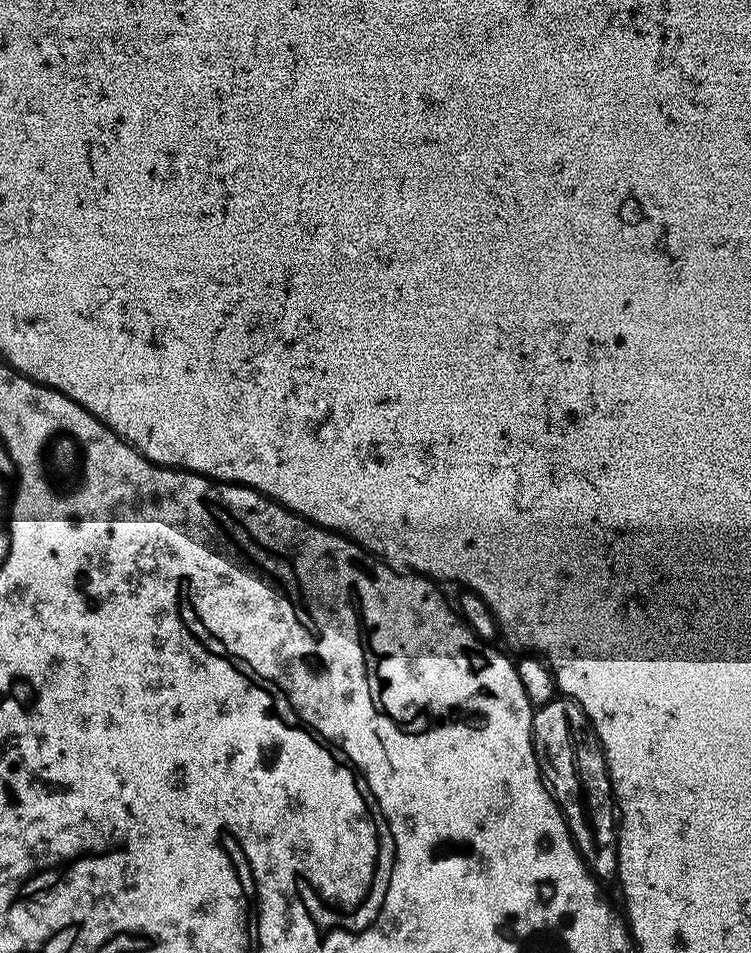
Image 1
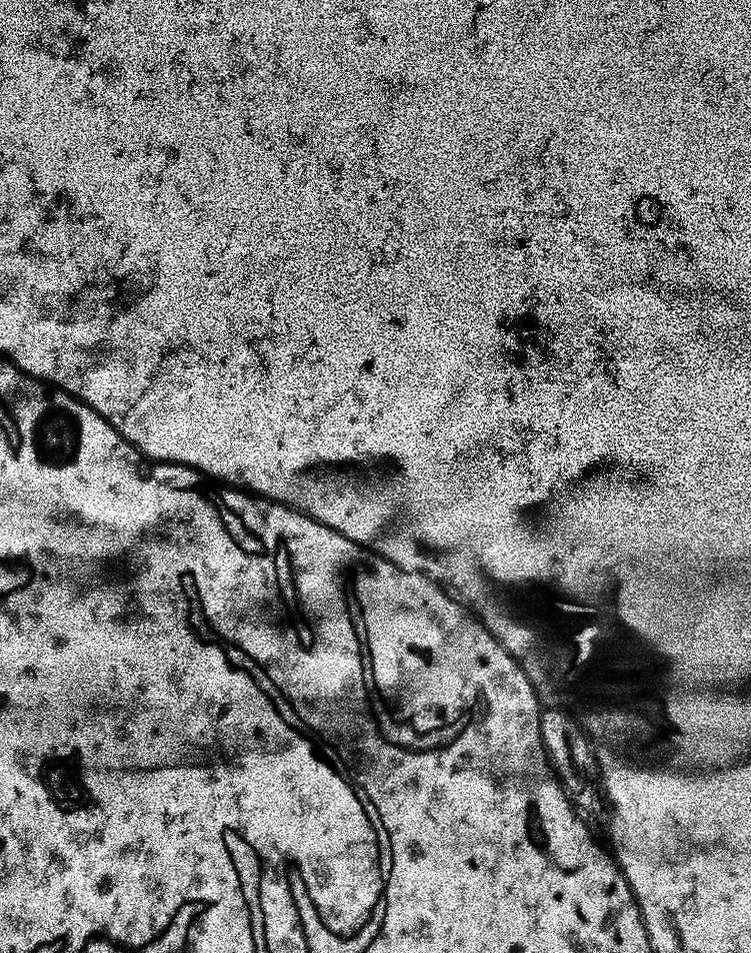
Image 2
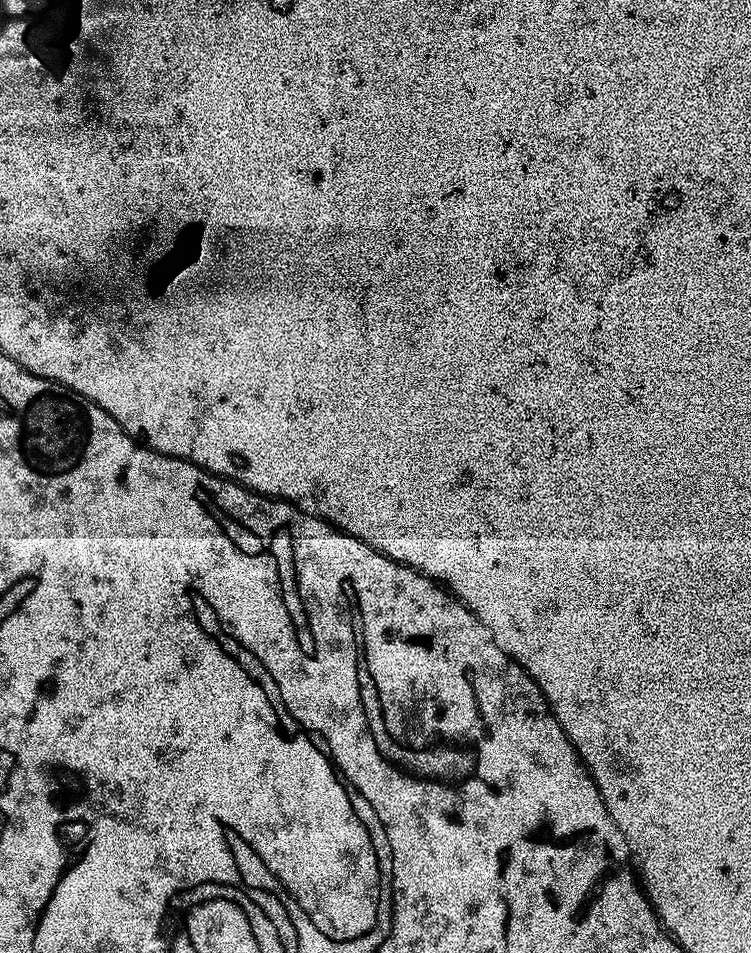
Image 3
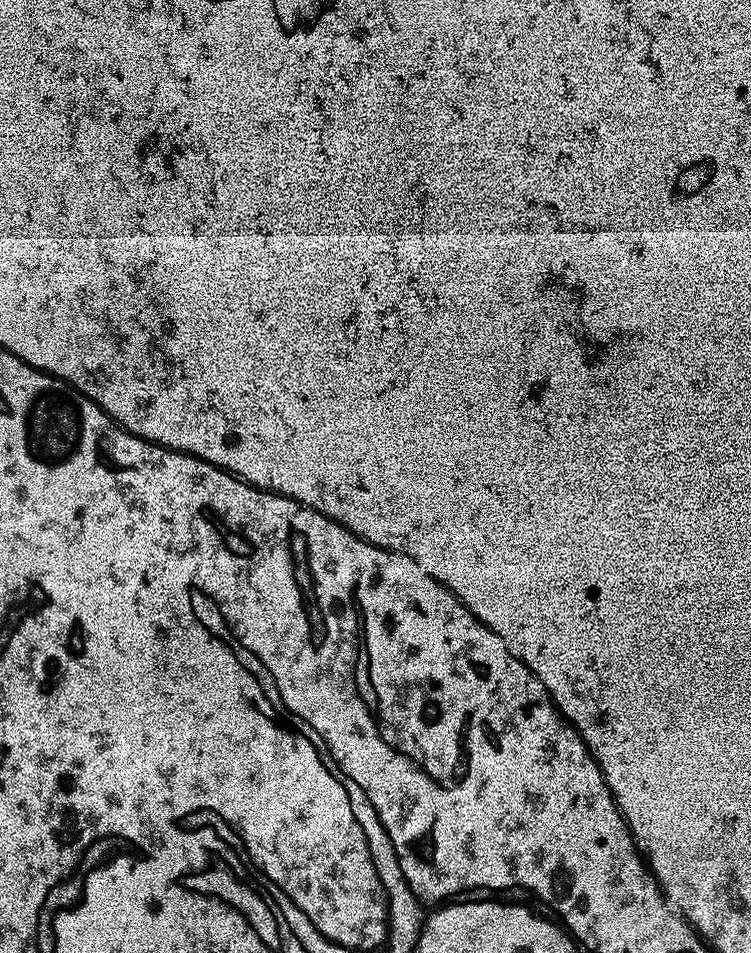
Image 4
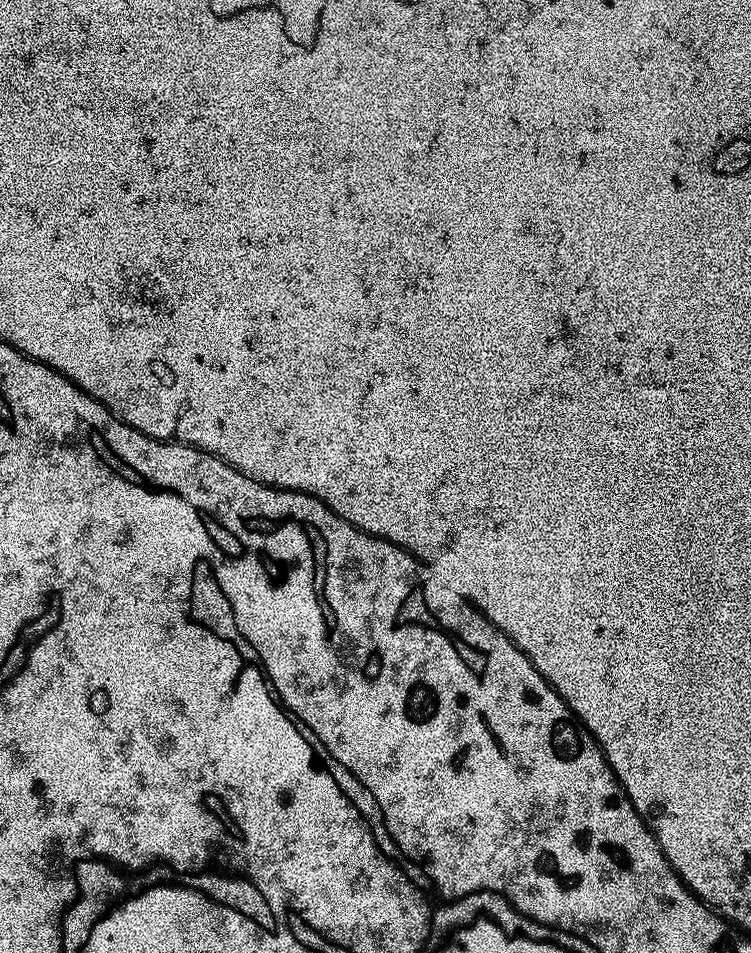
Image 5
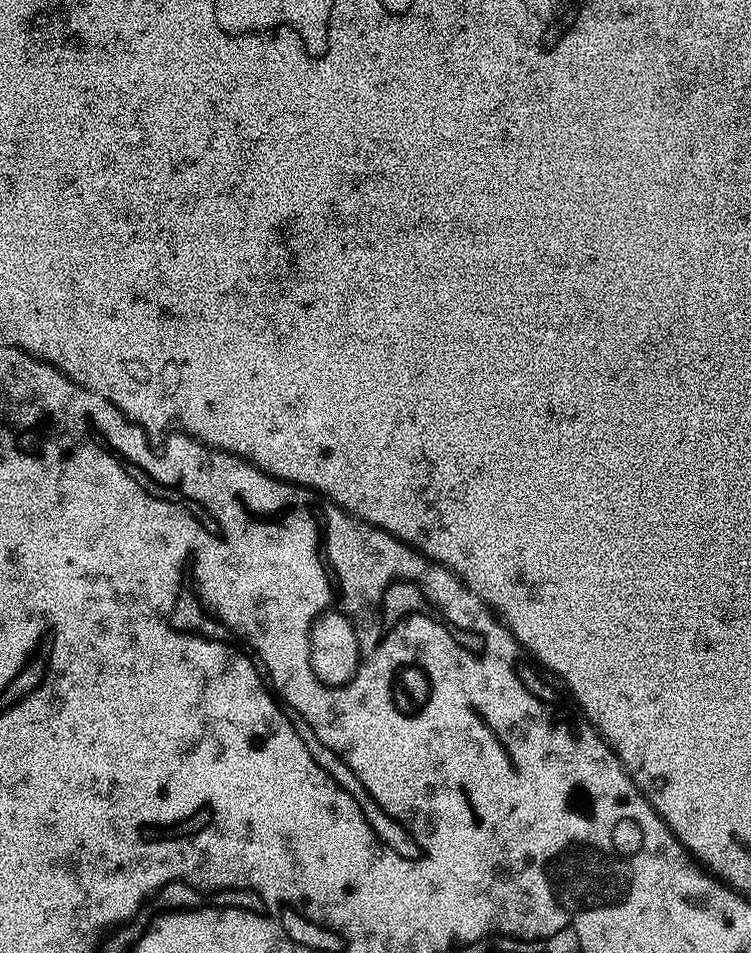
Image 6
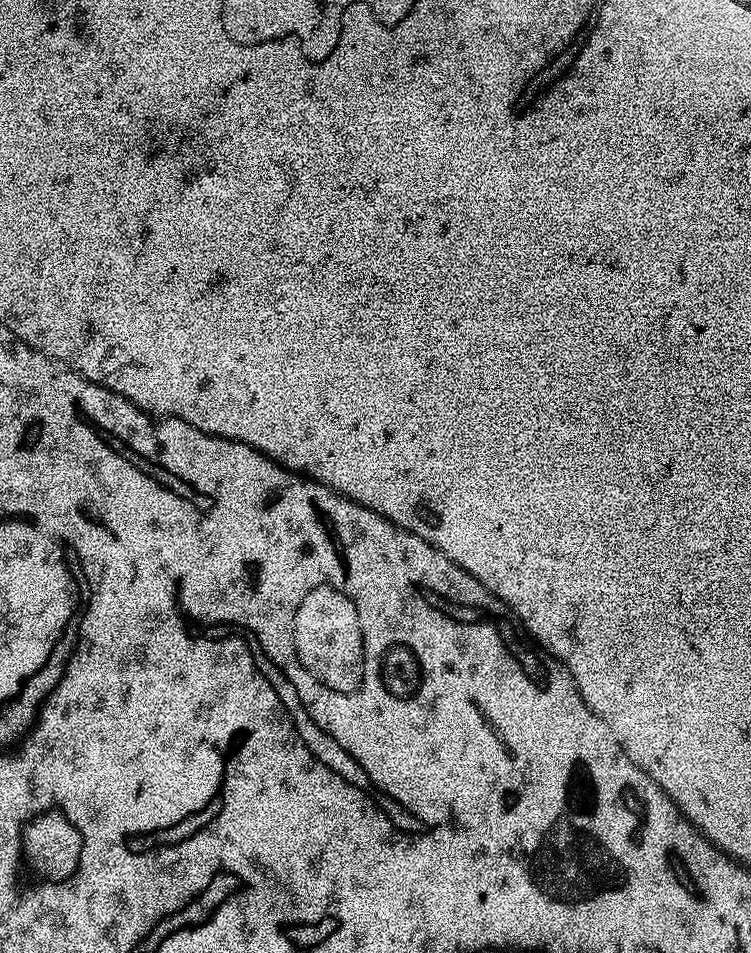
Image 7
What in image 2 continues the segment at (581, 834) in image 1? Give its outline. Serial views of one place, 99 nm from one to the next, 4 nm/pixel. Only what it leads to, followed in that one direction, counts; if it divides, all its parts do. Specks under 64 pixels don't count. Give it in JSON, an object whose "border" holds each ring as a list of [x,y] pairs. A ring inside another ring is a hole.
{"border":[[[560,706],[545,707],[540,714],[540,737],[544,743],[544,752],[548,755],[548,763],[552,765],[573,808],[581,817],[594,815],[600,808],[600,800],[602,804],[601,793],[592,789],[598,784],[596,753],[573,713]]]}

